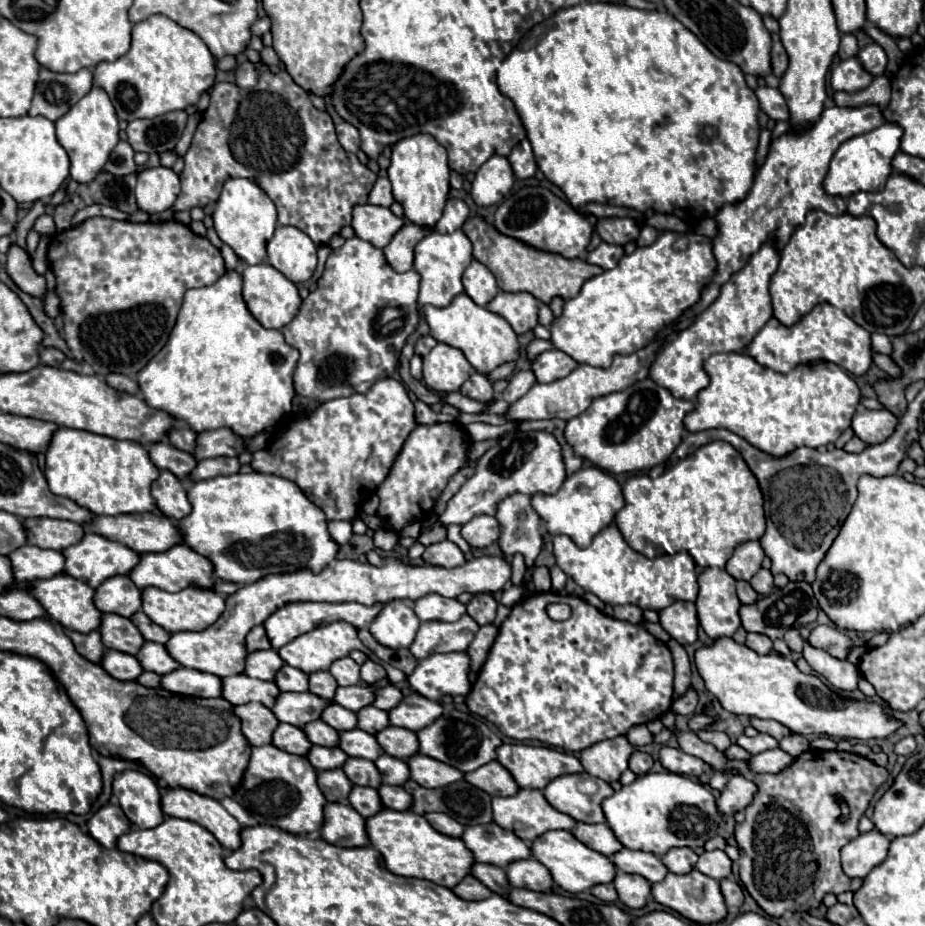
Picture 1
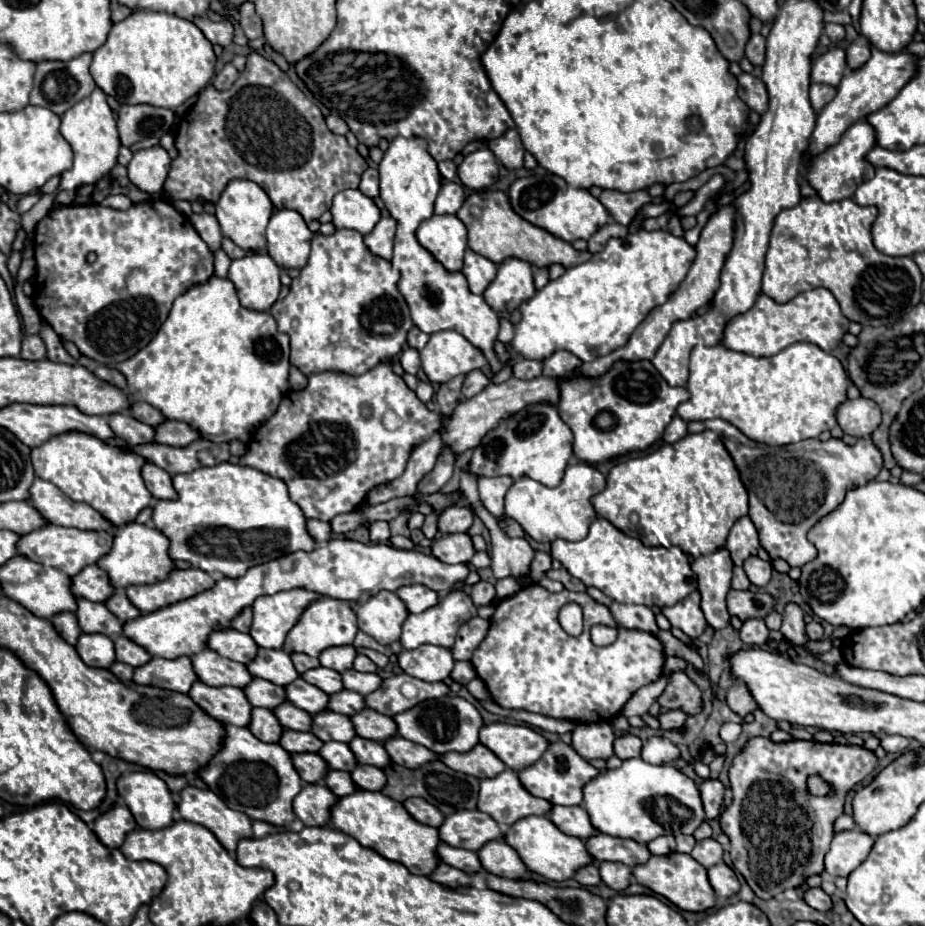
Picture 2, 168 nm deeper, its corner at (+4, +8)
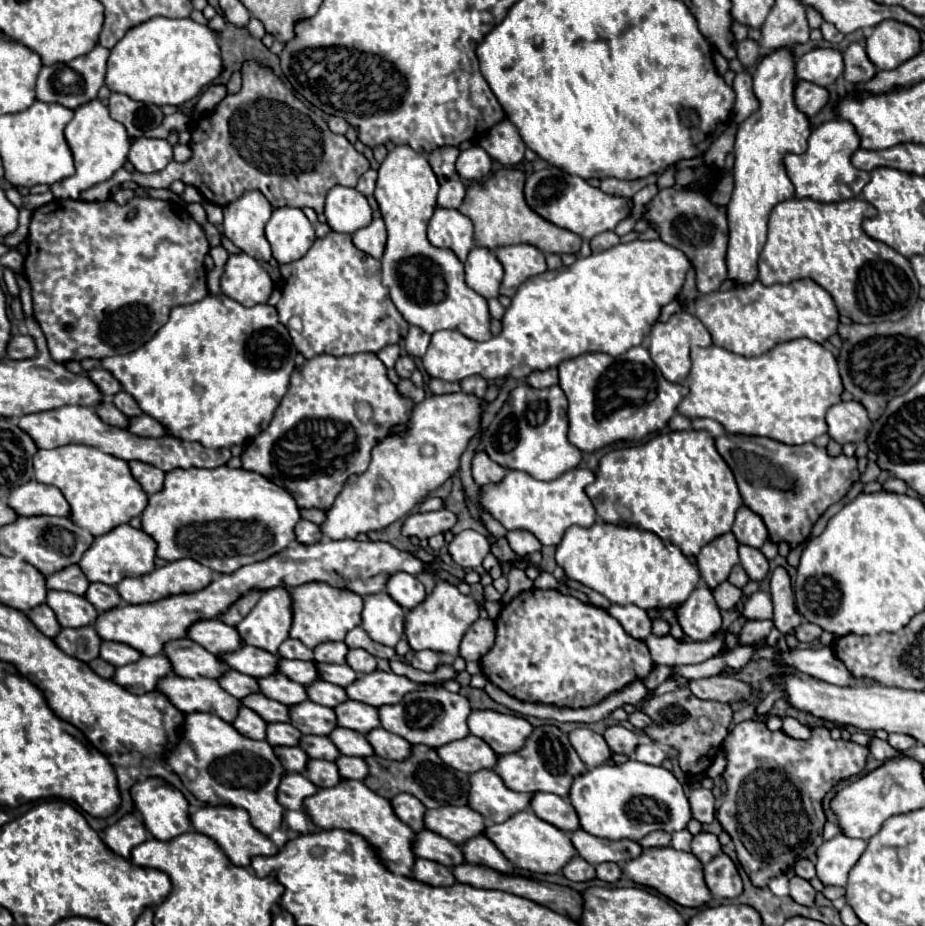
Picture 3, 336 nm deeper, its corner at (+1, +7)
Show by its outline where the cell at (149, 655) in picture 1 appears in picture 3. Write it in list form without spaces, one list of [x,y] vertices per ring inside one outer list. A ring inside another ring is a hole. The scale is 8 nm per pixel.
[[[102,642],[100,644],[100,658],[106,660],[112,666],[124,666],[128,662],[136,662],[142,654],[138,650],[132,650],[128,644],[122,642]]]

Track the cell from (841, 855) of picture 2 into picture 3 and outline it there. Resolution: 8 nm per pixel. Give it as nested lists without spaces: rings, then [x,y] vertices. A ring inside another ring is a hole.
[[[844,834],[834,836],[816,850],[816,876],[824,886],[846,886],[848,872],[856,866],[864,850],[864,840]]]

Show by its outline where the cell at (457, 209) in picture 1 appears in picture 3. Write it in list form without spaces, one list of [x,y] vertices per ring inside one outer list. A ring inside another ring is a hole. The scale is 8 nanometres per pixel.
[[[446,180],[442,182],[440,192],[438,192],[438,206],[440,208],[460,208],[464,194],[466,194],[466,188],[460,180]]]

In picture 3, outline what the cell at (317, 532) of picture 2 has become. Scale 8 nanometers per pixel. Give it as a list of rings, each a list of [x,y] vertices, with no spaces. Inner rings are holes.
[[[300,520],[294,528],[294,534],[296,534],[296,540],[302,544],[316,544],[322,540],[320,528],[308,520]]]

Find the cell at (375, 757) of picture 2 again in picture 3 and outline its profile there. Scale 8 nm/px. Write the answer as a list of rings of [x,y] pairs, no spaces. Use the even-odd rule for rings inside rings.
[[[334,728],[328,738],[332,740],[332,744],[340,750],[340,754],[346,754],[346,756],[368,756],[368,754],[374,754],[372,746],[368,746],[368,740],[364,738],[364,734],[360,732],[354,732],[354,730],[348,730],[348,728]]]

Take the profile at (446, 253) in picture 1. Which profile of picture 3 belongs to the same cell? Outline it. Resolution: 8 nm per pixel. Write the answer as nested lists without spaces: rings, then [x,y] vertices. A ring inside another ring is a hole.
[[[436,208],[428,224],[428,240],[438,248],[450,248],[464,262],[474,248],[472,222],[454,208]]]

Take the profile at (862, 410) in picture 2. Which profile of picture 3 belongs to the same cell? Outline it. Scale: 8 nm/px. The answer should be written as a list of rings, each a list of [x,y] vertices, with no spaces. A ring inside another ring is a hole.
[[[838,402],[826,414],[828,436],[836,440],[840,446],[846,442],[860,444],[868,432],[870,418],[860,402]]]

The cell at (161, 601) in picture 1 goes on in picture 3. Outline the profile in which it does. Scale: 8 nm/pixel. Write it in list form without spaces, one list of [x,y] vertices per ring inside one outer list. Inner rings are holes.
[[[186,558],[168,562],[144,576],[124,578],[116,584],[116,590],[124,602],[156,602],[156,598],[166,598],[168,594],[202,590],[210,580],[210,568]]]

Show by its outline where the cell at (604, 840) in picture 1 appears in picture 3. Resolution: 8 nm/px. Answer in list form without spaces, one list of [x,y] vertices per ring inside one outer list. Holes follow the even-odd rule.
[[[534,792],[532,800],[530,800],[530,808],[540,820],[544,820],[564,832],[572,832],[572,830],[580,828],[580,822],[576,818],[576,812],[572,810],[570,802],[556,794]]]

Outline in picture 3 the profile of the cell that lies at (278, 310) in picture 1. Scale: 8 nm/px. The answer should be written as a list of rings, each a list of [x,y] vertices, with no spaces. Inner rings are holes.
[[[230,254],[220,278],[224,296],[240,302],[242,306],[266,304],[272,294],[272,280],[268,272],[248,254]]]

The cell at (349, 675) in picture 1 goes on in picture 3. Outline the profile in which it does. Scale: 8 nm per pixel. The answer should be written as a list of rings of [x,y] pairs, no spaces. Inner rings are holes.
[[[322,642],[314,648],[316,662],[330,662],[330,664],[344,664],[346,662],[348,646],[344,642]]]

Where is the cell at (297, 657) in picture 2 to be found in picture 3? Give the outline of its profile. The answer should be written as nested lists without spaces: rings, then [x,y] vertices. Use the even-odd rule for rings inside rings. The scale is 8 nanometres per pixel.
[[[286,638],[286,640],[280,644],[278,654],[280,654],[282,658],[290,658],[290,660],[314,660],[312,650],[306,648],[300,640],[294,640],[294,638]]]

